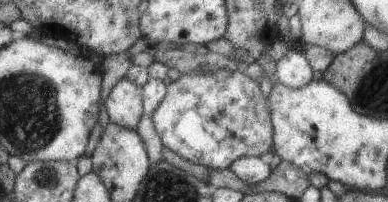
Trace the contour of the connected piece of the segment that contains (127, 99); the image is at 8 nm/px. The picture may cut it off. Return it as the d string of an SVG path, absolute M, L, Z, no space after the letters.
M127 77L122 78L105 99L105 107L110 122L136 130L144 113L142 88Z

